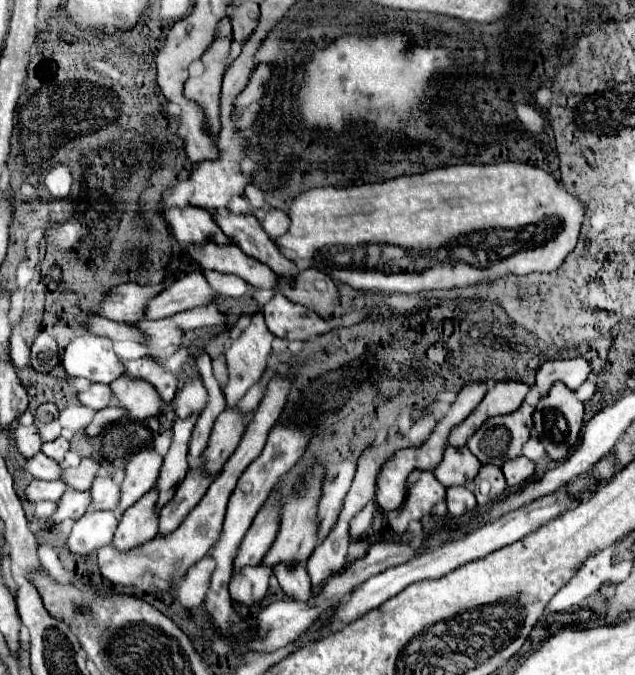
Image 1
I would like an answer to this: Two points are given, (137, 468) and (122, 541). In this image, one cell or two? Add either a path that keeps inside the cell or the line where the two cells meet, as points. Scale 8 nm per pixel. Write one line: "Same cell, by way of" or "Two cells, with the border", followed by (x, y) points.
Two cells, with the border (119, 518), (122, 518), (126, 509), (132, 507), (134, 503), (137, 503), (148, 491), (154, 488)

